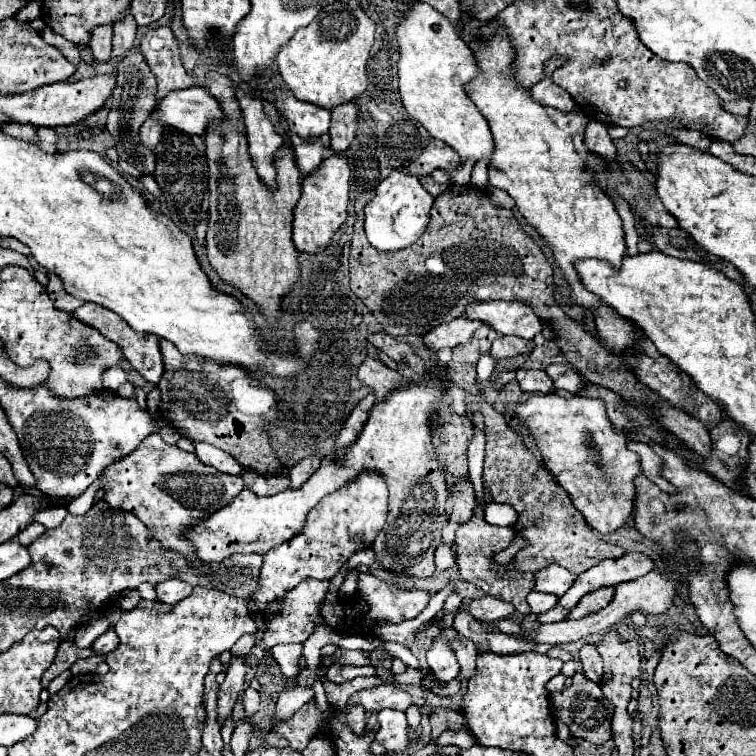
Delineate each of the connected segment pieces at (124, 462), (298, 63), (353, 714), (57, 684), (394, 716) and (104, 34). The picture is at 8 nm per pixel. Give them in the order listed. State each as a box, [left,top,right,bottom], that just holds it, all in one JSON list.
[[99,435,243,559],[277,1,375,109],[347,705,367,735],[48,670,72,695],[375,709,411,753],[89,25,113,63]]

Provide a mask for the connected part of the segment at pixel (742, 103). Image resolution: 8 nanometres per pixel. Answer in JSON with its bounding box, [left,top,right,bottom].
[721,99,751,115]

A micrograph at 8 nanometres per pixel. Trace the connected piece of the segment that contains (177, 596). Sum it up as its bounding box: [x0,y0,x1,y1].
[155,579,193,603]

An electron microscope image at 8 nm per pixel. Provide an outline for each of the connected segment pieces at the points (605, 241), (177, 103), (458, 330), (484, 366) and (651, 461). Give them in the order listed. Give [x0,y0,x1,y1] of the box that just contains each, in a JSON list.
[[459,13,635,353],[151,87,225,135],[423,317,483,351],[477,355,495,383],[627,441,673,491]]

